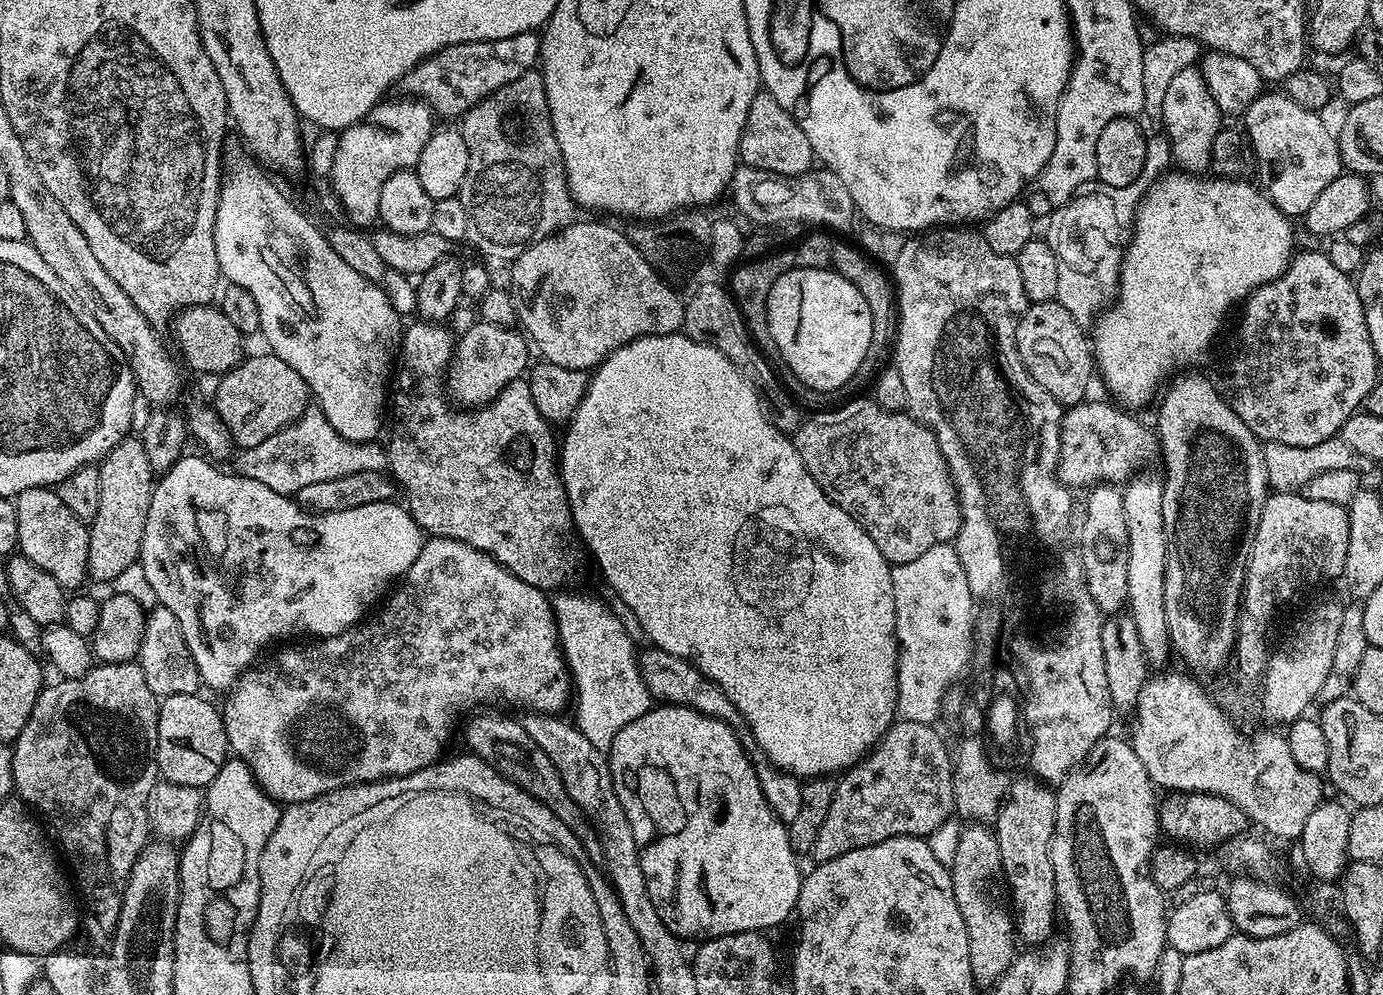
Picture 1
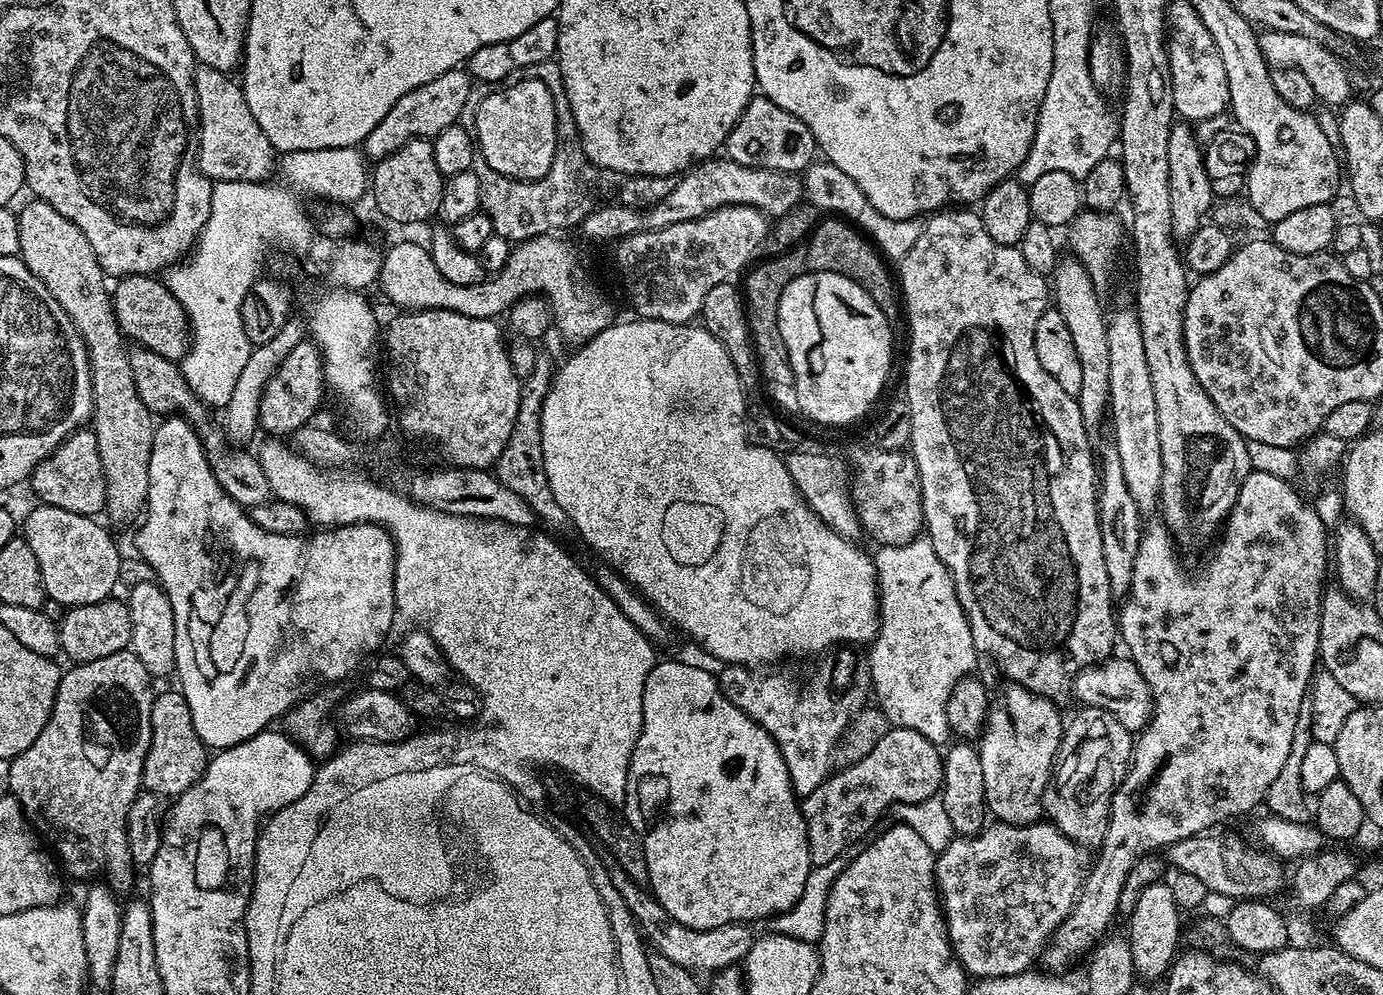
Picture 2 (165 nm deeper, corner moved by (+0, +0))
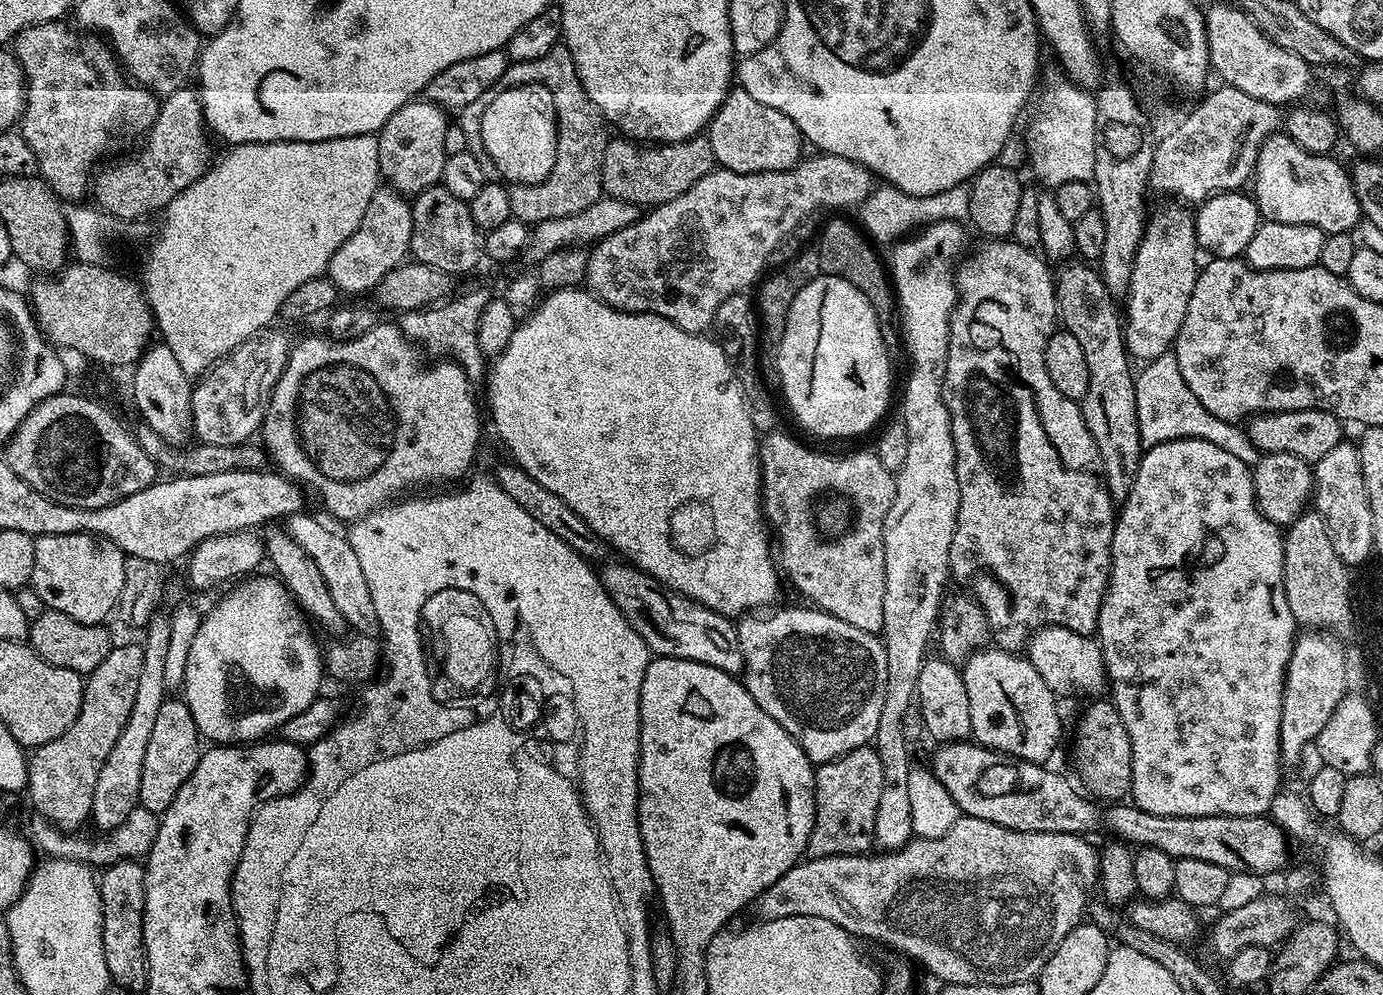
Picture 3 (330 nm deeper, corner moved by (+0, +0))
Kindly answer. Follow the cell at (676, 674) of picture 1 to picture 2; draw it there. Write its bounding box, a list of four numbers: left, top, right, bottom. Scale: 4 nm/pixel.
[718,646,872,798]

